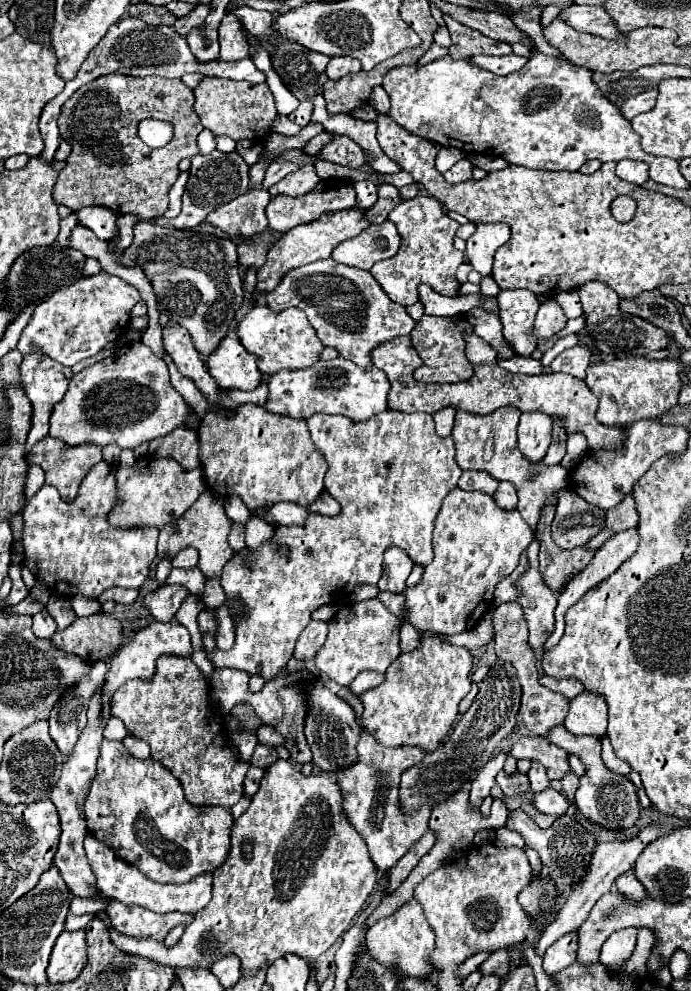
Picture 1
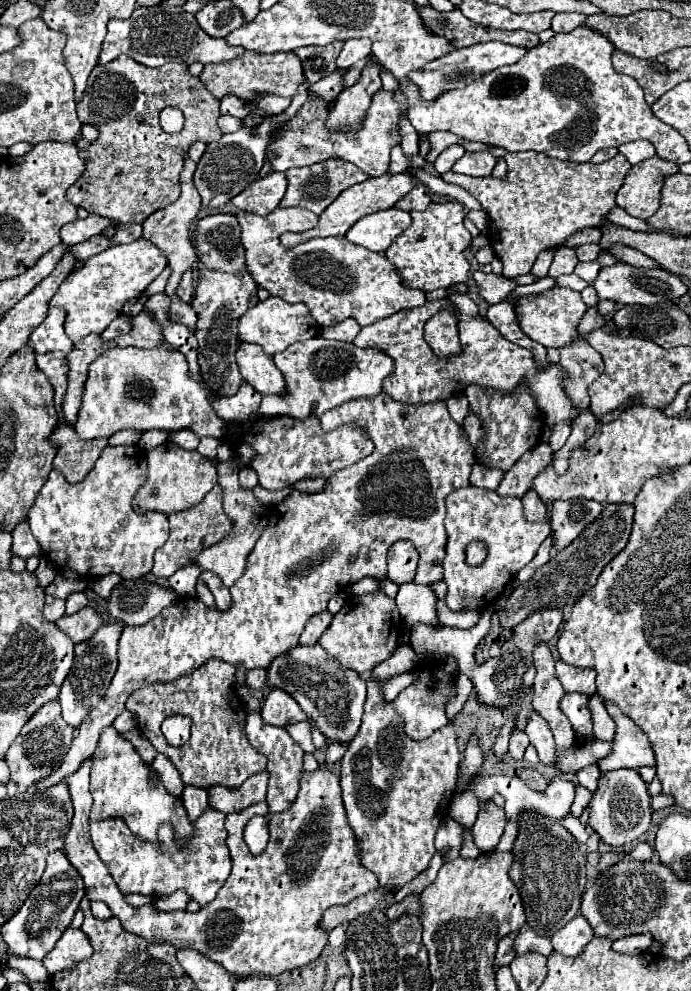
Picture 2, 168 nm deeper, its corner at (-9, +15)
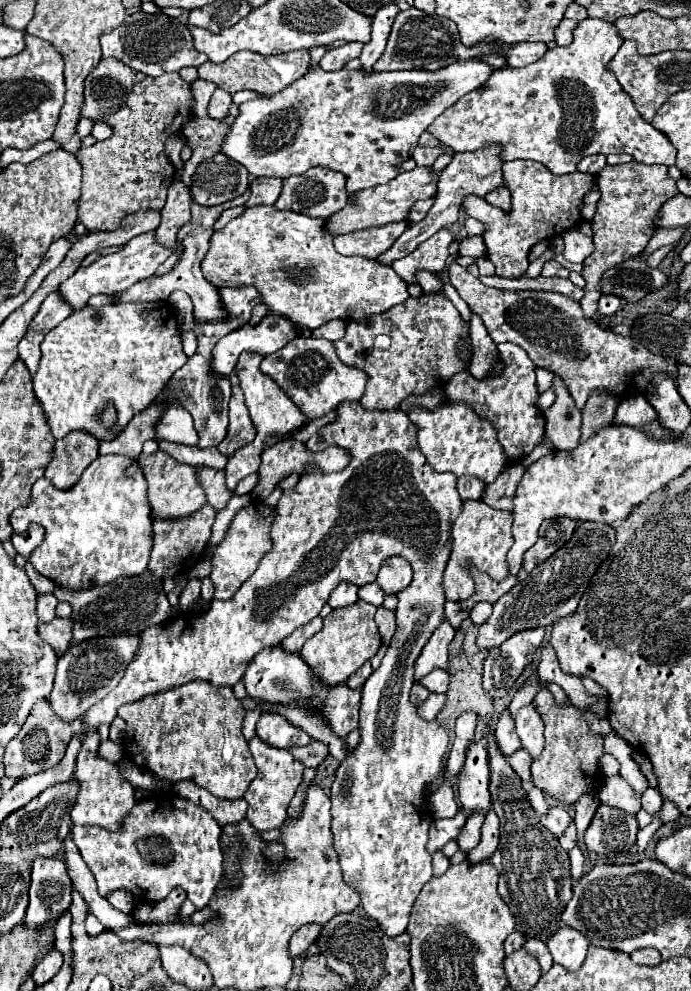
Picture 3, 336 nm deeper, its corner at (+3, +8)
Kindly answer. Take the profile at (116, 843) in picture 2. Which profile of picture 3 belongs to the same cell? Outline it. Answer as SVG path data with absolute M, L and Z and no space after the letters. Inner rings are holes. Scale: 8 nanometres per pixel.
M154 793L146 801L140 801L132 809L132 813L124 819L122 831L118 833L106 831L102 827L72 827L74 843L80 849L84 863L92 871L102 897L110 895L112 891L122 889L122 891L132 893L136 899L156 903L156 901L166 899L166 895L172 889L182 887L196 909L206 907L208 899L212 897L216 889L218 879L222 877L224 857L220 851L220 843L218 843L220 831L222 831L220 825L212 819L212 815L208 815L208 811L204 811L196 803L190 803L174 793Z

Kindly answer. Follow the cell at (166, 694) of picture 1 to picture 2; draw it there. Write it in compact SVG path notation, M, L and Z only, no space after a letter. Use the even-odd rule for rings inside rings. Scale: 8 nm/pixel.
M210 660L198 668L198 672L174 680L174 684L146 684L146 688L134 692L126 702L126 708L138 718L140 732L178 768L186 786L210 788L220 784L226 788L240 788L246 778L266 770L266 756L248 742L244 732L246 708L234 692L234 680L236 672L232 664ZM174 714L186 714L192 718L192 736L178 748L170 746L160 732L164 718Z

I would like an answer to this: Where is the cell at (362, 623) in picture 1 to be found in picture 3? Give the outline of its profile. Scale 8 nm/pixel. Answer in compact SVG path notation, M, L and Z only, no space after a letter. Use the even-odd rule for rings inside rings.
M356 601L354 605L344 609L334 609L324 619L324 627L304 643L300 657L306 659L306 663L322 677L324 683L334 685L334 683L346 681L370 657L374 657L378 647L382 645L380 631L374 623L374 613L376 613L376 607L366 601Z

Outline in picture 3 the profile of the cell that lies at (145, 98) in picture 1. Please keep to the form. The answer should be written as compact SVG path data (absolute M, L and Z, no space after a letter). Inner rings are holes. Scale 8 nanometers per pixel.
M102 59L96 69L86 77L84 87L84 105L82 117L92 119L94 123L106 123L112 127L110 139L98 141L92 147L80 149L76 159L82 165L82 193L78 197L78 221L90 231L114 231L118 223L130 211L160 211L166 203L166 191L174 179L174 167L164 155L164 141L170 135L182 133L182 127L194 119L192 115L192 89L190 83L182 81L178 73L166 73L160 77L148 77L138 71L132 71L118 59Z

